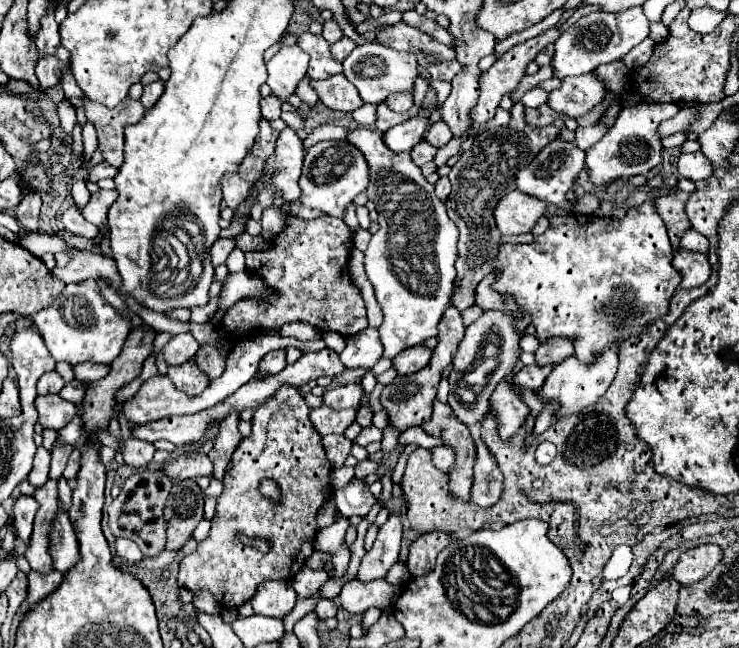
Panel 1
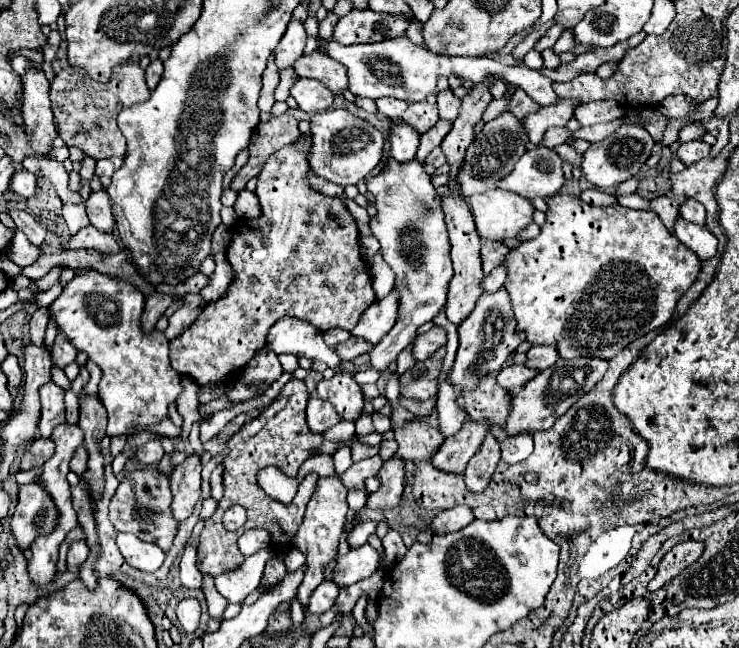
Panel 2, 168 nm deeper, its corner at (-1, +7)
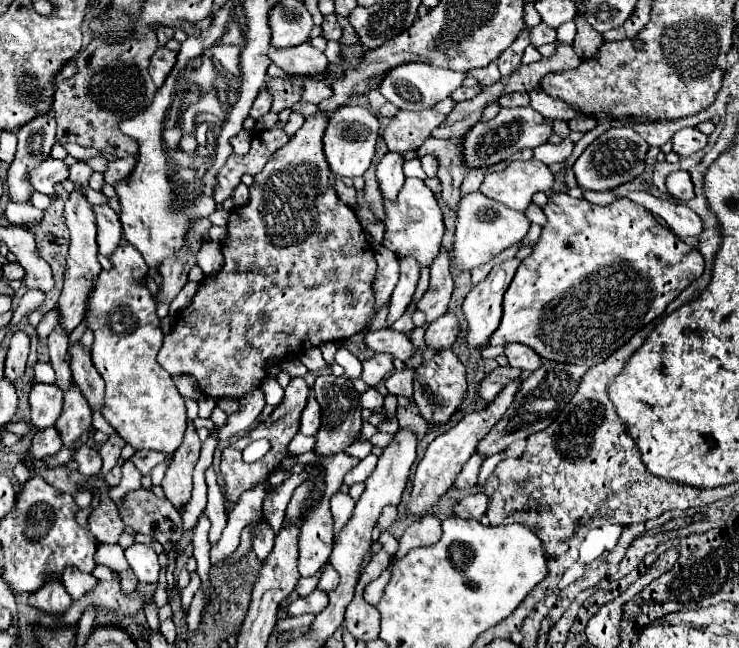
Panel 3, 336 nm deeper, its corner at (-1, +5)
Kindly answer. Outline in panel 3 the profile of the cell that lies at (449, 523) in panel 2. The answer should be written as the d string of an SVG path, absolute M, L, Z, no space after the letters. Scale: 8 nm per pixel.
M478 493L458 501L452 513L454 517L462 517L462 519L480 519L486 513L486 507L488 507L488 497L484 493Z

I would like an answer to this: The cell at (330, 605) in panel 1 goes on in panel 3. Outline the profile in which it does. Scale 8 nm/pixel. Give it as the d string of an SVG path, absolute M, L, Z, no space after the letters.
M314 589L306 597L298 597L294 603L290 603L286 609L290 615L304 615L304 613L318 613L328 605L328 595L322 593L320 589Z

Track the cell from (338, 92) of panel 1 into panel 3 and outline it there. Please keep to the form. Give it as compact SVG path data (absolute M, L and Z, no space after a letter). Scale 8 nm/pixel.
M310 43L298 45L294 49L268 49L268 57L272 59L274 65L278 65L280 69L284 69L286 73L300 73L300 75L308 75L308 77L322 77L330 63L326 59L326 55L318 49L314 49Z

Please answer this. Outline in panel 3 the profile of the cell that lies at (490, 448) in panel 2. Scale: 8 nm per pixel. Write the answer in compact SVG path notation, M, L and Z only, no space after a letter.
M474 453L474 455L468 459L468 463L464 465L464 469L460 471L460 475L456 477L454 487L460 487L460 489L470 489L470 487L478 485L478 473L480 473L480 467L482 467L484 459L486 459L484 455Z

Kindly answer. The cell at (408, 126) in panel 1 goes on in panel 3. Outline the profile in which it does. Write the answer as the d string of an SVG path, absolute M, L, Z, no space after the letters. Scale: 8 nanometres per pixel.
M396 151L386 153L378 165L376 177L380 183L380 191L386 199L394 199L398 195L400 187L404 185L402 165L404 165L404 157L402 157L402 153L396 153Z

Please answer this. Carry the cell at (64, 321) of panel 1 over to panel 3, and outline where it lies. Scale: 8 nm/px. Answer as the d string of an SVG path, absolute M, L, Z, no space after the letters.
M130 243L120 245L108 259L112 263L112 269L100 271L96 285L88 295L84 313L86 327L94 333L94 345L90 351L92 363L106 383L102 415L114 427L114 431L132 447L174 453L182 443L186 431L186 407L170 373L166 373L156 361L156 355L164 341L164 333L160 329L160 319L156 315L156 301L150 295L150 291L142 285L142 279L148 275L148 263L144 261L142 253L138 253Z

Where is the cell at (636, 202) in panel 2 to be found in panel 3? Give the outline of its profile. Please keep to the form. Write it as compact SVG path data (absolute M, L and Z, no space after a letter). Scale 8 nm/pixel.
M632 191L628 193L628 199L646 207L652 215L658 215L666 221L666 225L680 237L680 239L692 239L694 245L698 245L698 237L702 235L702 219L688 209L686 205L678 201L664 201L660 197L654 197L644 191Z

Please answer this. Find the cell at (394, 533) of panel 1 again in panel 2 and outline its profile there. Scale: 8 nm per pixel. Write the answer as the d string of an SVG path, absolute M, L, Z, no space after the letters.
M372 547L350 549L346 555L336 559L336 569L332 573L334 583L338 587L348 587L370 577L378 569L378 557L378 551L372 551Z

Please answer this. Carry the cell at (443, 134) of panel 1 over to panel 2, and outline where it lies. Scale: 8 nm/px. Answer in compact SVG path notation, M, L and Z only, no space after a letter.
M444 89L438 93L438 109L440 109L440 119L448 119L454 121L458 117L462 99L454 95L452 89Z

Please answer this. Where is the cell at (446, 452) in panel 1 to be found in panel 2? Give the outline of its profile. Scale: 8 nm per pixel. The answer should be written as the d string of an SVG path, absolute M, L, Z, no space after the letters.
M486 419L464 421L462 429L446 437L440 449L432 455L432 465L440 467L440 471L446 471L446 473L462 473L466 469L466 463L482 445L486 433L488 433Z

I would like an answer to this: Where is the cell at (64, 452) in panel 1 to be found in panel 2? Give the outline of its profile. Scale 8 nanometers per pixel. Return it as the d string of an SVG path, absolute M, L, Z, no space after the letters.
M68 389L66 391L66 421L68 423L76 423L78 421L78 395L76 391Z

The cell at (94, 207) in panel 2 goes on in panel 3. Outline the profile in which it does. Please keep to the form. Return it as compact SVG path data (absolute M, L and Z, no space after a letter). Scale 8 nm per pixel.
M108 203L94 205L92 211L96 215L96 227L98 227L96 241L98 241L100 253L108 257L118 247L120 235L122 235L122 225L118 219L118 213Z

